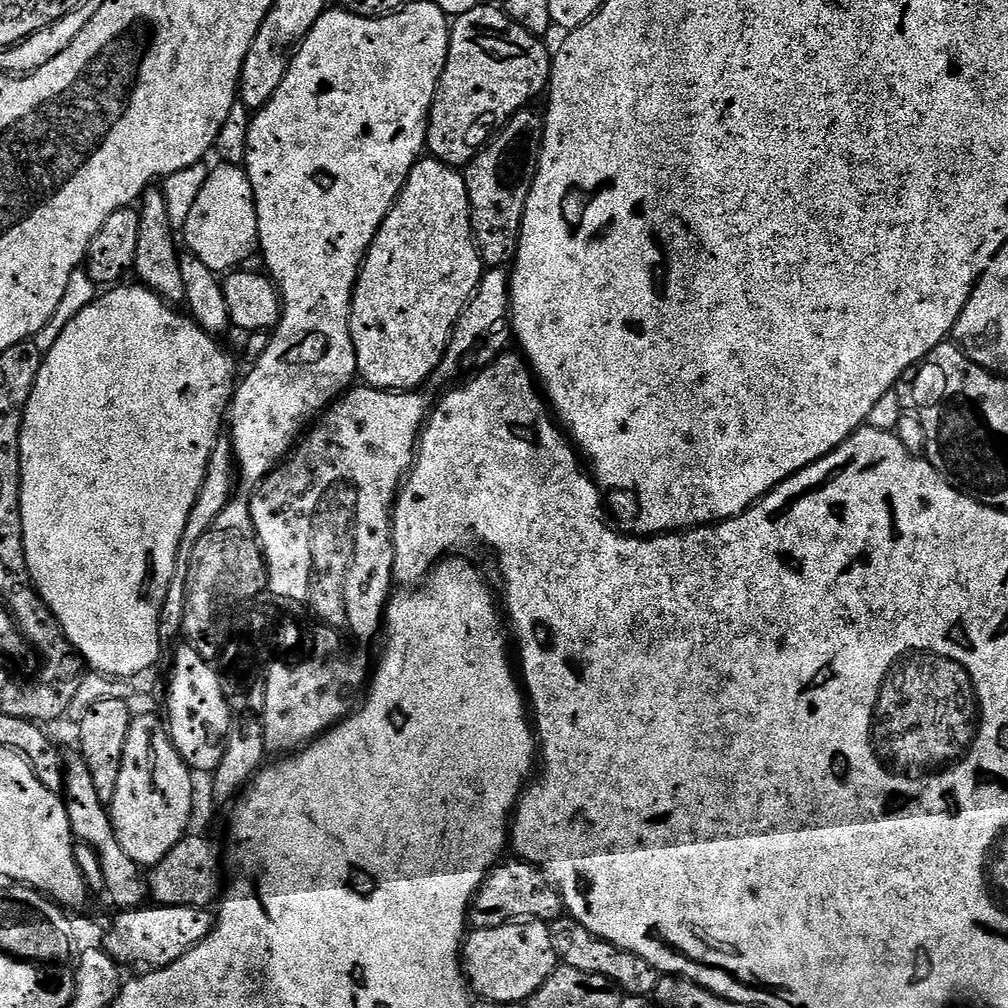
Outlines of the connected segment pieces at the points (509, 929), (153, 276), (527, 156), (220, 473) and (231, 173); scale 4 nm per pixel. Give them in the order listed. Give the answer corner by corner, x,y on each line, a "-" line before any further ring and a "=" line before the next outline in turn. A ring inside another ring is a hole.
526,920
514,924
503,924
497,928
478,928
469,931
464,941
462,963
471,991
477,997
493,1000
502,1006
516,1004
519,1000
520,1003
526,1002
558,967
552,929
543,920
=
150,186
138,201
138,254
134,265
134,276
143,287
168,301
173,306
185,303
180,267
181,253
178,248
178,232
170,222
170,210
166,210
166,198
159,187
-
137,276
137,277
136,277
=
532,111
514,114
463,169
468,204
472,207
472,237
488,268
507,269
515,261
520,245
522,218
540,168
540,145
544,143
543,115
=
222,436
211,452
210,462
207,463
206,478
200,487
198,498
191,508
190,517
187,518
186,529
183,530
182,542
179,544
179,554
174,566
174,578
168,587
166,602
162,606
160,615
160,639
168,642
177,635
181,635
184,627
184,611
186,610
186,582
190,582
190,559
194,548
202,535
212,528
215,518
222,512
226,505
231,503
232,484
236,482
235,457
232,450
232,441
229,437
=
239,163
220,164
213,167
206,178
206,186
202,186
202,194
194,202
190,210
190,218
186,218
182,229
182,244
189,253
197,256
213,272
228,274
239,269
252,255
257,255
260,247
258,234
258,210
254,202
254,190
247,171

